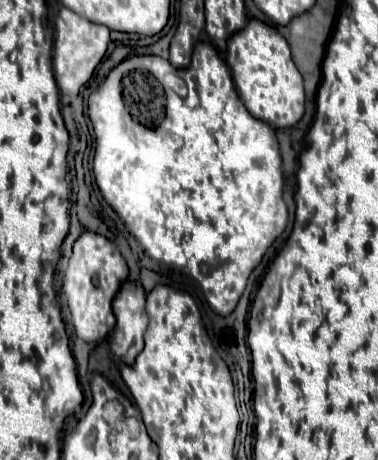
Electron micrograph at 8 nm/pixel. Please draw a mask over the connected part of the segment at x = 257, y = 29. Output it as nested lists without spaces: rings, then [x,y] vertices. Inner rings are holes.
[[[252,18],[244,30],[236,32],[228,40],[226,62],[238,96],[254,118],[270,124],[274,130],[292,128],[298,124],[298,120],[304,116],[304,84],[290,56],[288,42],[276,28]]]

